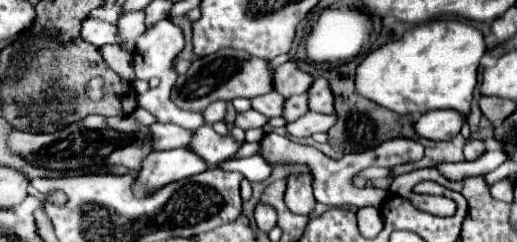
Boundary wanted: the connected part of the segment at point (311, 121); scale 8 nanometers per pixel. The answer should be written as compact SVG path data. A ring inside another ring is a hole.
M308 110L296 122L290 122L286 128L292 136L312 136L316 132L328 132L330 126L336 124L336 114L320 114Z

